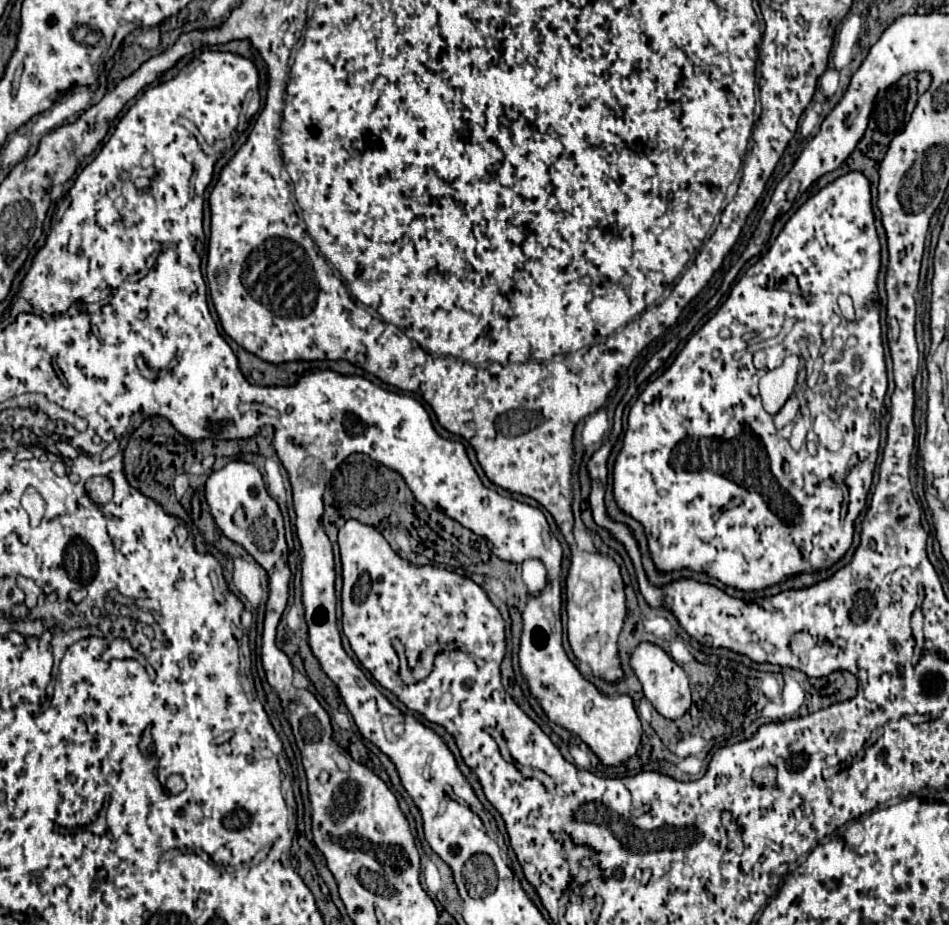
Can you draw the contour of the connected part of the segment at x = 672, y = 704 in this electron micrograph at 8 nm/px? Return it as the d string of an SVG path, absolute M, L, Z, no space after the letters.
M641 642L639 646L635 646L635 650L631 652L631 668L635 672L635 676L639 678L641 686L643 686L643 694L645 698L655 706L655 710L669 718L681 718L689 706L691 706L691 694L689 694L689 682L687 682L687 674L683 672L683 668L679 664L675 664L673 658L667 656L667 652L663 652L657 644L651 642Z

